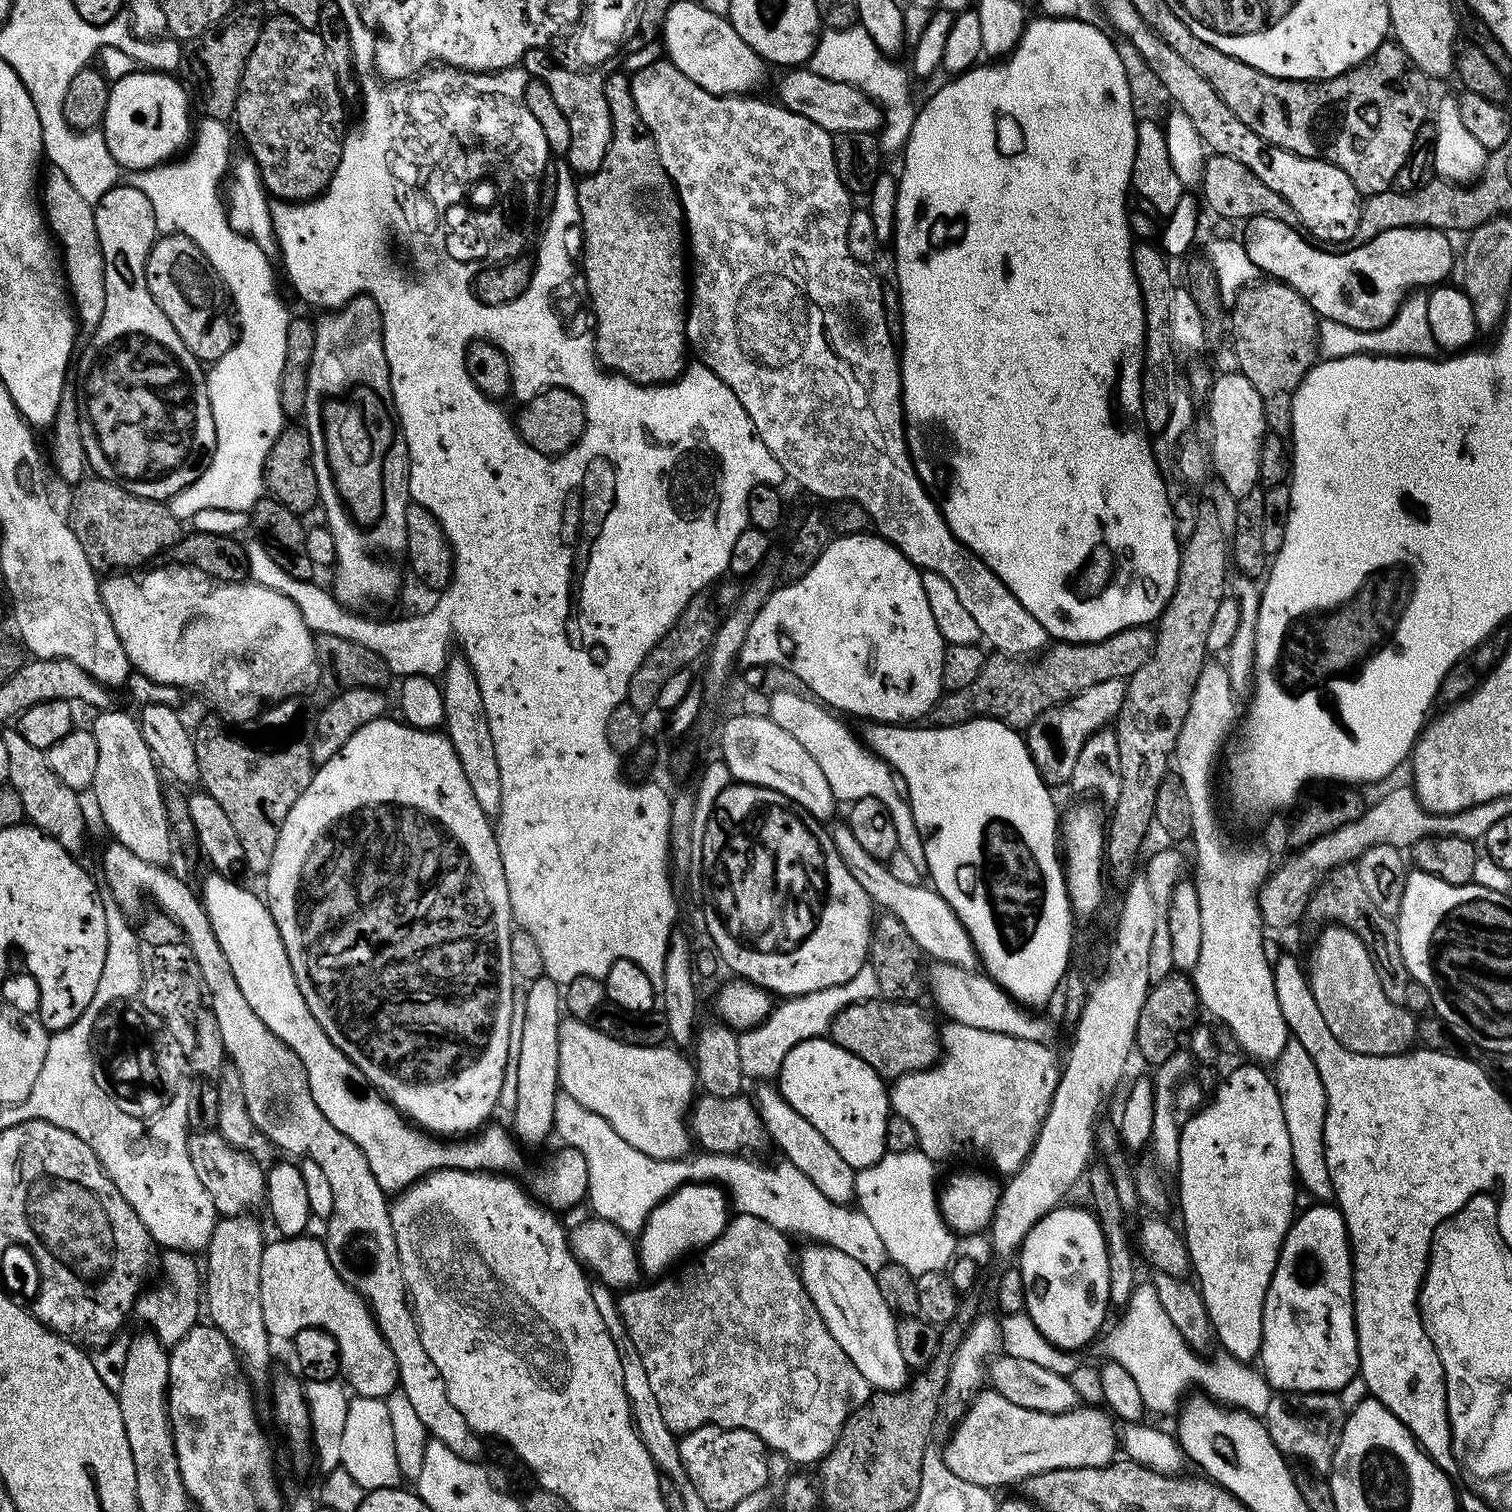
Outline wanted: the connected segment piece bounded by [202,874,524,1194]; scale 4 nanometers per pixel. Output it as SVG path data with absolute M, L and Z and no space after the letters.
M211 874L204 880L202 903L206 914L210 918L210 926L214 930L214 938L218 938L218 946L222 946L222 954L230 962L230 968L237 979L238 987L242 990L243 997L249 1002L254 1013L282 1040L289 1045L298 1058L302 1060L309 1076L310 1094L314 1102L326 1114L326 1118L337 1130L342 1130L346 1138L350 1138L366 1154L370 1162L370 1170L374 1170L374 1178L378 1186L386 1194L399 1194L404 1189L424 1179L429 1172L441 1168L461 1168L464 1172L491 1172L493 1174L516 1174L524 1164L524 1156L519 1152L518 1141L513 1133L506 1127L499 1128L496 1122L489 1123L479 1134L471 1138L460 1138L449 1142L444 1138L437 1138L423 1130L417 1130L390 1101L385 1100L350 1060L342 1050L338 1050L336 1041L330 1039L326 1030L322 1030L320 1023L310 1014L306 1006L306 998L302 990L298 990L294 970L290 966L290 958L286 954L286 946L280 937L278 926L270 914L267 903L260 900L248 888L236 884L235 879L219 874Z

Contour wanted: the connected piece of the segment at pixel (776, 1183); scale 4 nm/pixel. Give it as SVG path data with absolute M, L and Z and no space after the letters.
M560 1090L557 1100L554 1102L553 1129L555 1135L560 1135L564 1139L563 1143L568 1148L580 1152L582 1158L586 1158L588 1167L588 1195L587 1203L592 1203L592 1208L597 1217L614 1226L621 1228L623 1232L629 1234L639 1233L640 1229L648 1220L656 1207L672 1192L679 1192L680 1186L684 1183L715 1183L725 1186L729 1194L729 1203L737 1215L762 1218L768 1225L774 1226L780 1232L794 1236L806 1236L805 1239L815 1243L828 1244L832 1248L842 1250L852 1258L857 1259L866 1269L875 1272L882 1268L888 1261L885 1254L885 1243L879 1237L875 1227L871 1225L870 1218L866 1218L864 1212L858 1208L853 1208L845 1204L836 1204L830 1198L826 1198L822 1191L815 1186L814 1182L800 1172L796 1166L787 1160L780 1161L771 1169L766 1165L750 1159L750 1156L736 1153L734 1155L718 1154L717 1152L705 1152L703 1150L693 1151L691 1154L679 1160L659 1160L650 1158L650 1154L642 1154L642 1150L634 1150L602 1114L594 1114L582 1102L570 1098L570 1094Z

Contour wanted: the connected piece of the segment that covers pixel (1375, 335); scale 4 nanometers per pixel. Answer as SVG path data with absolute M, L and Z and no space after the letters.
M1417 290L1408 293L1398 314L1394 314L1394 318L1386 322L1386 326L1374 330L1354 330L1342 322L1321 319L1318 324L1319 355L1330 360L1347 356L1417 356L1423 360L1435 357L1438 349L1434 342L1434 333L1430 330L1430 321L1428 321L1426 311L1427 301L1427 291Z

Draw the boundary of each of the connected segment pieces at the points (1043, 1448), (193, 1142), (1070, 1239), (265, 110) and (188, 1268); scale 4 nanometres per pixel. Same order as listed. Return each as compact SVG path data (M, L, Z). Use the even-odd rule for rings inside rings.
M988 1388L978 1392L965 1409L950 1442L943 1447L942 1459L951 1473L961 1480L989 1490L996 1489L998 1484L1019 1485L1027 1476L1046 1470L1101 1468L1117 1459L1118 1428L1115 1428L1117 1425L1113 1417L1107 1411L1100 1410L1096 1406L1077 1406L1068 1412L1046 1414L1038 1410L1026 1410L1026 1406L1014 1406L1014 1402L1006 1402L1002 1394Z
M193 1131L188 1138L188 1153L192 1163L192 1174L195 1183L206 1186L210 1202L214 1202L221 1217L243 1216L248 1207L266 1192L266 1172L260 1169L247 1155L247 1151L234 1147L222 1138L219 1131Z
M1057 1206L1051 1212L1046 1213L1043 1218L1036 1223L1026 1234L1023 1244L1020 1245L1018 1253L1018 1267L1022 1274L1022 1282L1026 1286L1026 1306L1024 1312L1028 1314L1034 1322L1034 1326L1041 1332L1043 1338L1049 1340L1054 1346L1060 1348L1064 1352L1075 1353L1078 1348L1084 1348L1096 1335L1100 1332L1100 1327L1104 1324L1104 1319L1108 1316L1108 1308L1110 1309L1110 1275L1107 1270L1106 1242L1103 1238L1102 1226L1097 1220L1096 1213L1084 1208L1064 1208L1065 1206Z
M276 14L273 20L272 17L265 19L264 29L258 34L258 42L254 42L254 50L250 50L250 58L244 67L242 82L238 90L234 125L236 124L241 138L244 139L245 146L248 147L247 155L256 161L260 178L264 184L265 191L269 195L281 201L305 201L311 200L325 191L330 180L333 178L333 174L335 174L335 168L341 160L342 137L346 132L346 129L344 129L344 103L346 103L346 100L341 93L339 82L336 80L332 61L328 58L327 48L323 44L323 40L319 36L317 29L302 26L283 14Z
M168 1250L162 1255L162 1270L164 1272L164 1282L158 1288L152 1288L148 1291L143 1291L136 1299L136 1304L133 1308L133 1315L140 1316L141 1320L151 1331L152 1335L159 1339L160 1343L165 1347L171 1348L177 1344L182 1338L188 1336L189 1330L195 1328L199 1323L199 1314L202 1314L201 1298L202 1298L202 1274L200 1266L195 1262L197 1260L189 1253L181 1252L178 1250Z

